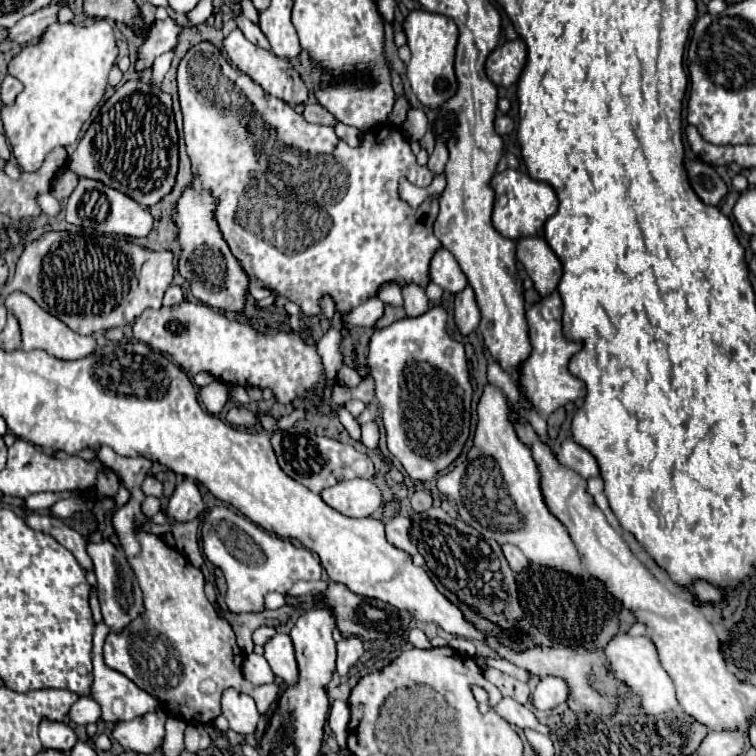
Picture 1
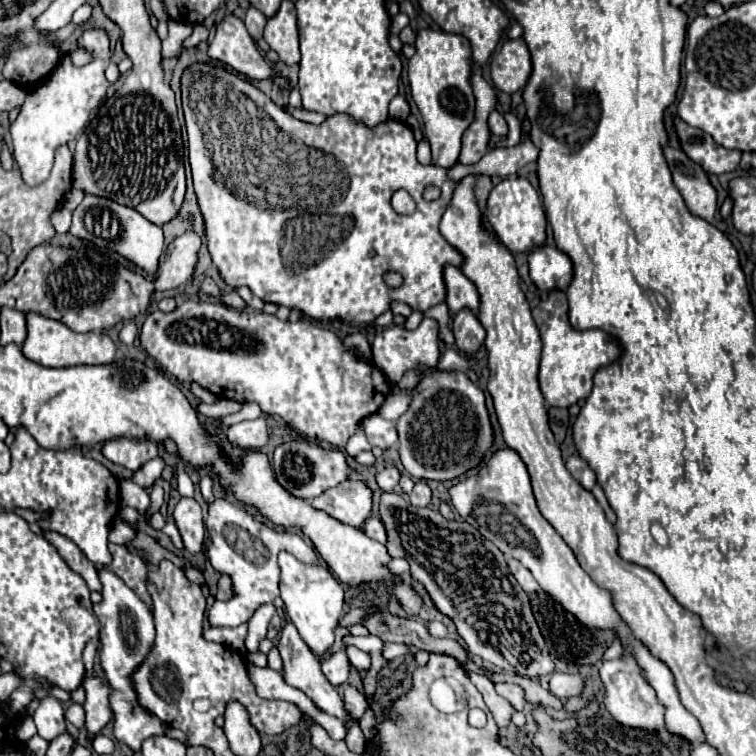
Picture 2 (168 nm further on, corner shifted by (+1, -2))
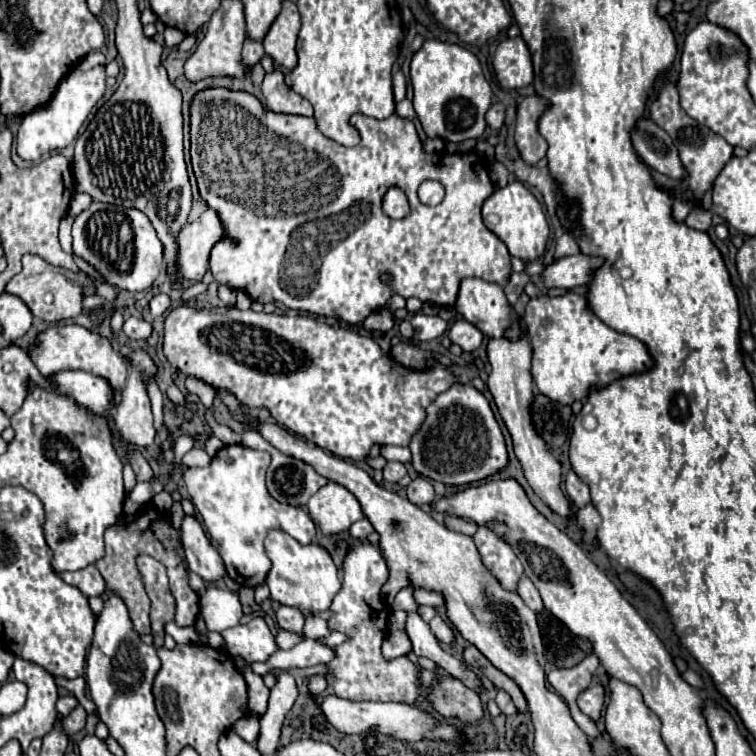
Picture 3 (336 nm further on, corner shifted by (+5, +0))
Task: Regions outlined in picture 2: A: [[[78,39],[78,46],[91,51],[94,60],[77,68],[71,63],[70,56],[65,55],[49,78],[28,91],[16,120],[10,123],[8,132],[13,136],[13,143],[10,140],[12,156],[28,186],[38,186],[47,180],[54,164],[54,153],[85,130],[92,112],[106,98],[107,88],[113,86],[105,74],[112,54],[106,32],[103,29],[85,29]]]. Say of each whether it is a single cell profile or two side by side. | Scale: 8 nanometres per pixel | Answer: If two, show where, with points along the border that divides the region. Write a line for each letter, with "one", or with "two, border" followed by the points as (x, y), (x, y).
A: one

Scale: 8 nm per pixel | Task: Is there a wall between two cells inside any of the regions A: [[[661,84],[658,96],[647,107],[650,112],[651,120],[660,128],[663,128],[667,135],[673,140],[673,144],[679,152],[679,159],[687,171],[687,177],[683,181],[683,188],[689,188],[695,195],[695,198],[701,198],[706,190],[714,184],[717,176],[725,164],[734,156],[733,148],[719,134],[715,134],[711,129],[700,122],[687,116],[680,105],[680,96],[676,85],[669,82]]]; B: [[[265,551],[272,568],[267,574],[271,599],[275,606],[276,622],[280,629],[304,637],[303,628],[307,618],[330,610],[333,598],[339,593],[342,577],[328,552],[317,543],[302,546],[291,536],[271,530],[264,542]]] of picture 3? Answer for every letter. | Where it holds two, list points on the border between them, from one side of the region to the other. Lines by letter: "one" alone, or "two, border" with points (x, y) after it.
A: one
B: two, border (277, 605), (295, 607), (306, 618)

